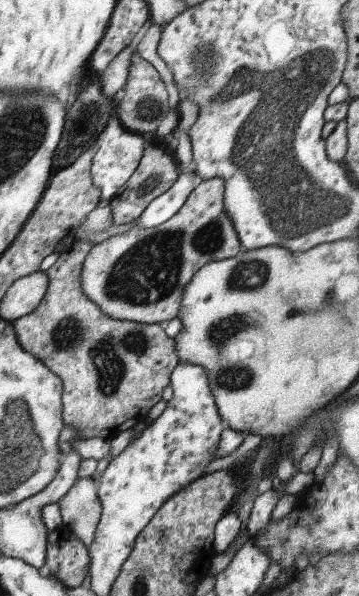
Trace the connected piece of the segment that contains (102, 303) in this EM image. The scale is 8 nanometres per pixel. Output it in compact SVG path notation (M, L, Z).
M225 180L202 181L167 222L153 228L134 227L97 244L81 266L81 287L105 314L143 324L166 324L177 318L183 290L195 272L209 262L242 252L237 231L225 211Z

